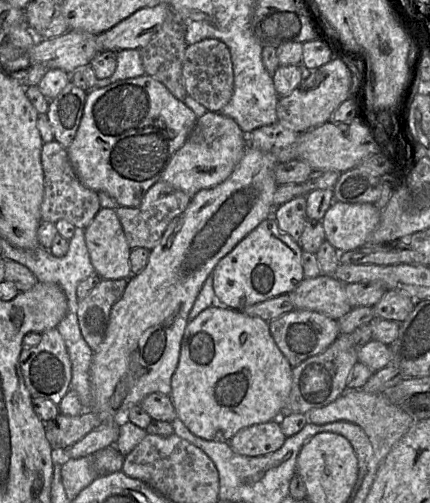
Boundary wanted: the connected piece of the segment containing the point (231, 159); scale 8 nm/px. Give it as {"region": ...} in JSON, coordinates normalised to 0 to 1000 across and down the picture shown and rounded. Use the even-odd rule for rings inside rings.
{"region":[[[481,223],[458,237],[435,278],[400,310],[374,356],[449,392],[472,376],[493,374],[526,358],[556,320],[572,294],[572,266],[537,235],[512,223]]]}

